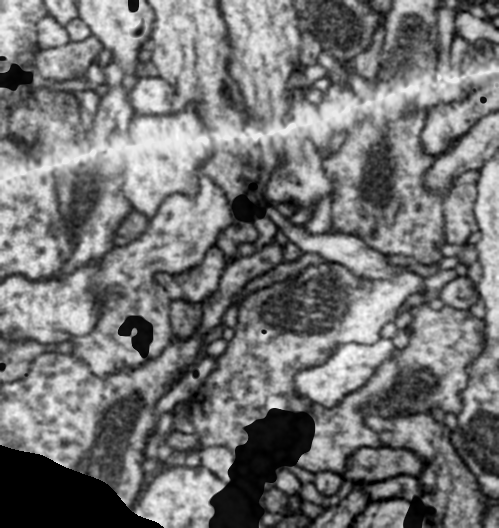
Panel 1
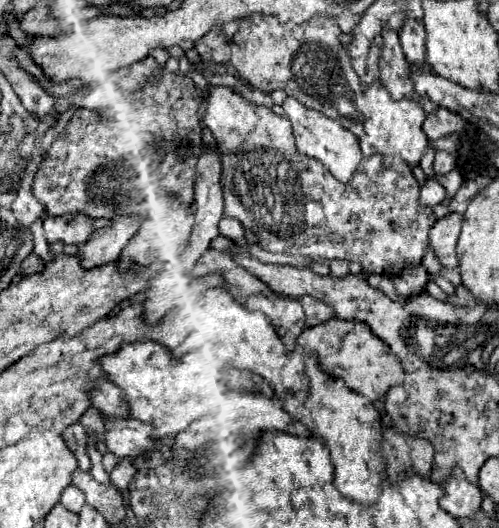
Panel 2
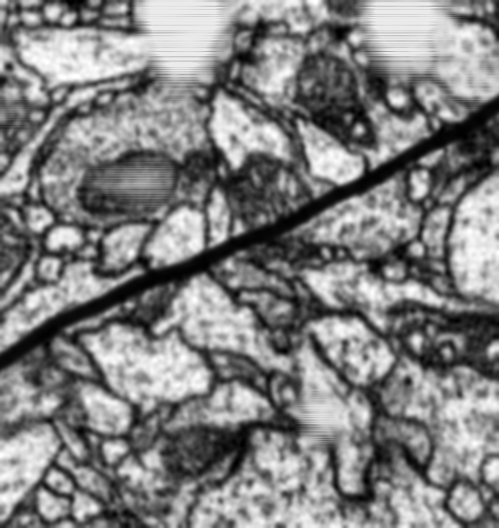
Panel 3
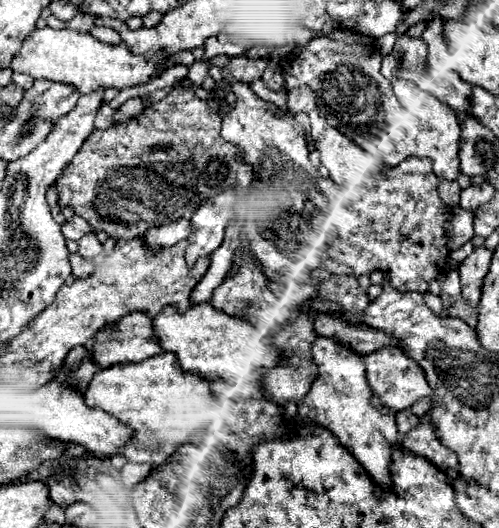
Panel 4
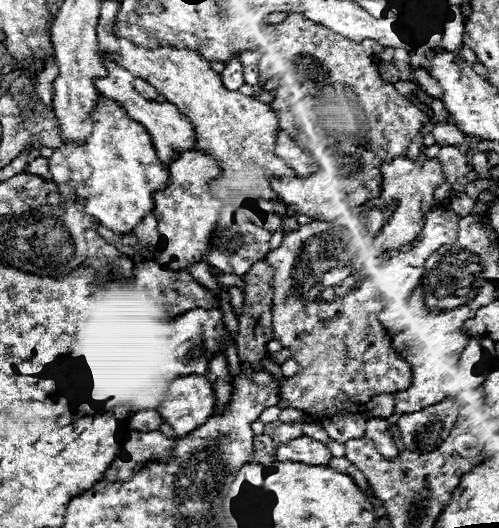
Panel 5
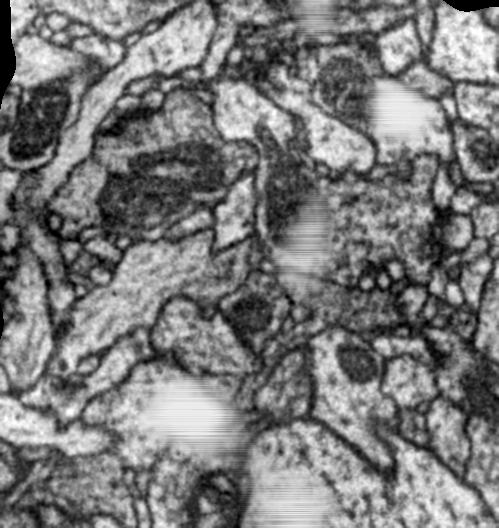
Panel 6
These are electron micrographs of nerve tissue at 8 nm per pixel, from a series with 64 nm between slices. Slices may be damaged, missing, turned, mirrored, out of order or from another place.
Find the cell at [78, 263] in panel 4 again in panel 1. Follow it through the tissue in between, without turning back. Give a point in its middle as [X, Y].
[309, 49]

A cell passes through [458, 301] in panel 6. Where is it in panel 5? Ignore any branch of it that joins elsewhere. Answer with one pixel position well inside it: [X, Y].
[293, 431]

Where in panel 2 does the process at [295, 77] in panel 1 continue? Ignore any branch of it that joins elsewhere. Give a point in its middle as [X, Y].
[41, 246]

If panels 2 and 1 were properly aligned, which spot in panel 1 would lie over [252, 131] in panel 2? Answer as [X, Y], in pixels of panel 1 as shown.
[376, 305]

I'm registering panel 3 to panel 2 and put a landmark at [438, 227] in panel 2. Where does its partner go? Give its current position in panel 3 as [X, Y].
[431, 218]

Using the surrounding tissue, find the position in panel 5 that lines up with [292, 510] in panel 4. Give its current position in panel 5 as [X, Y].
[31, 334]

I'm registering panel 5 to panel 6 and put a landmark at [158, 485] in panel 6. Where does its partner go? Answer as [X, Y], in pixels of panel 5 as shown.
[41, 179]

